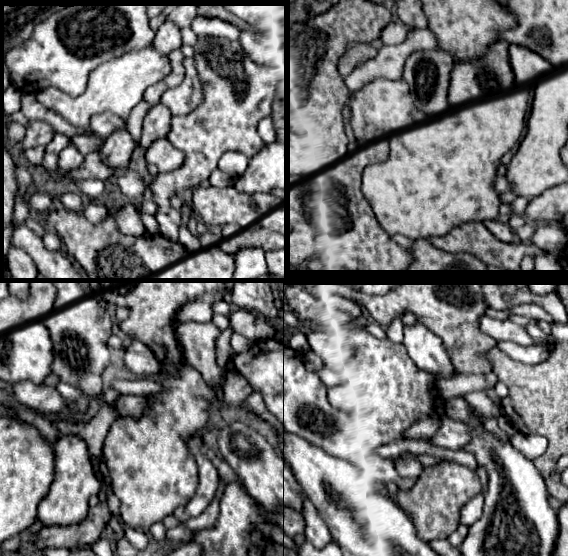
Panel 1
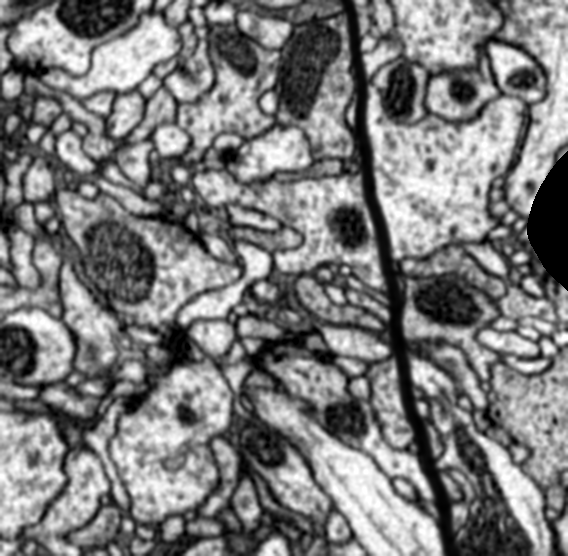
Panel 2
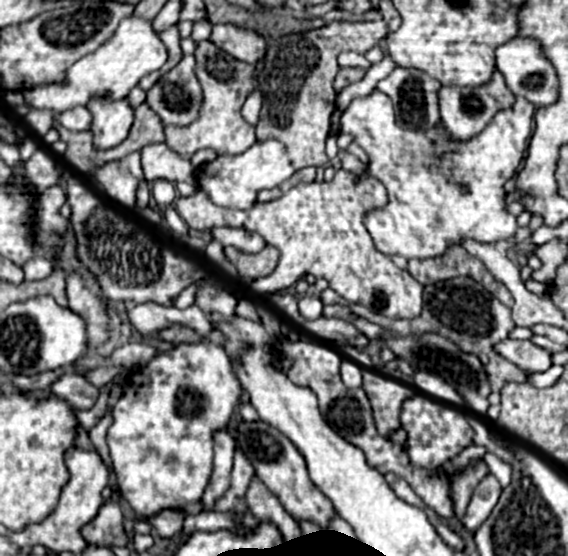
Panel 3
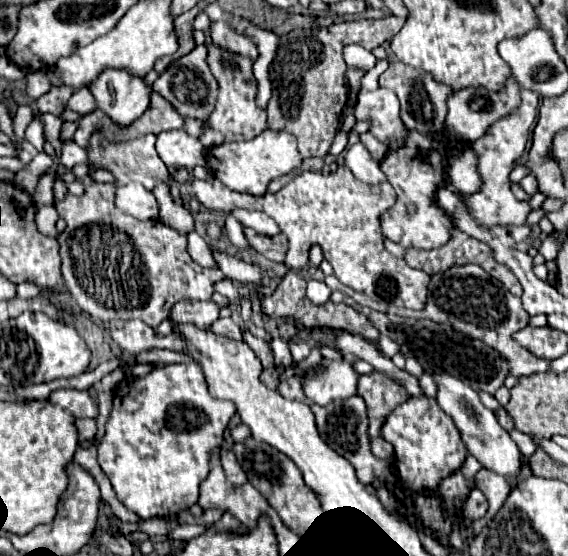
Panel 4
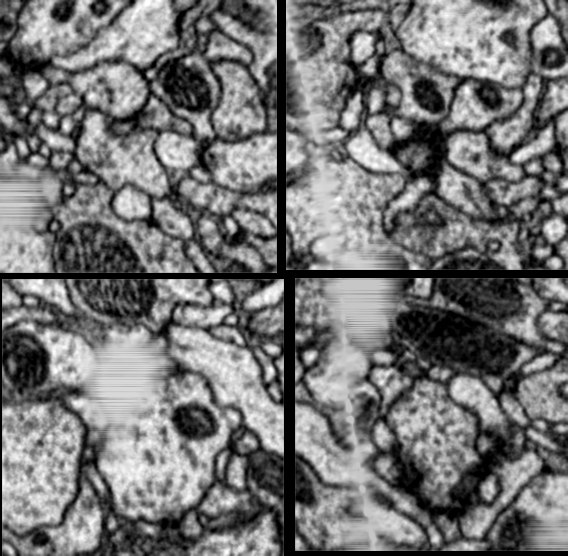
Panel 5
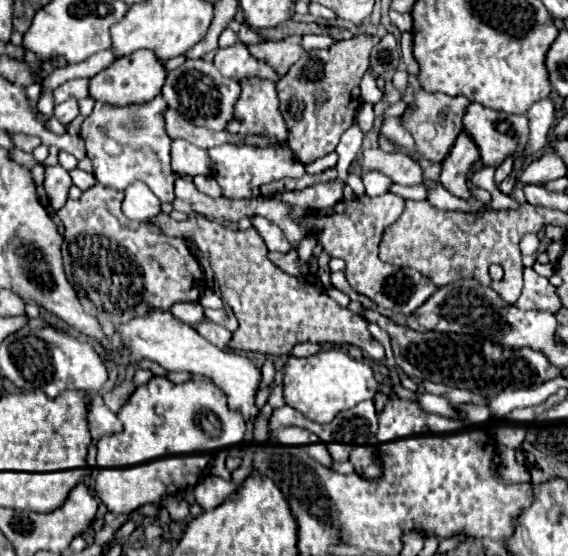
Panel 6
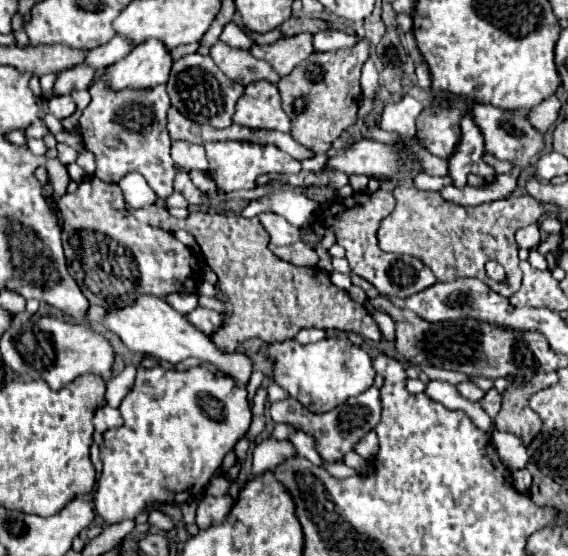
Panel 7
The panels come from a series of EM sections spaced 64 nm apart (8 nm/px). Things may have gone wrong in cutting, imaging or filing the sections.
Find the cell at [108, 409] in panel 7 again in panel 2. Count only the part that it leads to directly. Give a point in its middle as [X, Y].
[59, 396]

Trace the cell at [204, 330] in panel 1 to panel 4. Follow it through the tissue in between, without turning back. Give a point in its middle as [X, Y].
[199, 314]

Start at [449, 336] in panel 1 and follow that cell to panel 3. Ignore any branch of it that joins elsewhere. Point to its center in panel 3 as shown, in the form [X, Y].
[463, 312]

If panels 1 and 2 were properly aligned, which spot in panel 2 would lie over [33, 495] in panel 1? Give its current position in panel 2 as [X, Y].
[40, 494]

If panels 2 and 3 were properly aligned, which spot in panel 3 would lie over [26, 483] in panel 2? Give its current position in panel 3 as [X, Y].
[28, 477]

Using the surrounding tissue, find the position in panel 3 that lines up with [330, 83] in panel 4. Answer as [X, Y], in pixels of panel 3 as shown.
[325, 91]

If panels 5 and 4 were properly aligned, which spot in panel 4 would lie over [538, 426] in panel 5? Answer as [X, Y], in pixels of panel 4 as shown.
[529, 438]

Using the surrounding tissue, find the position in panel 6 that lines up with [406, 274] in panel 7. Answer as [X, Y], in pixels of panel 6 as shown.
[407, 285]

